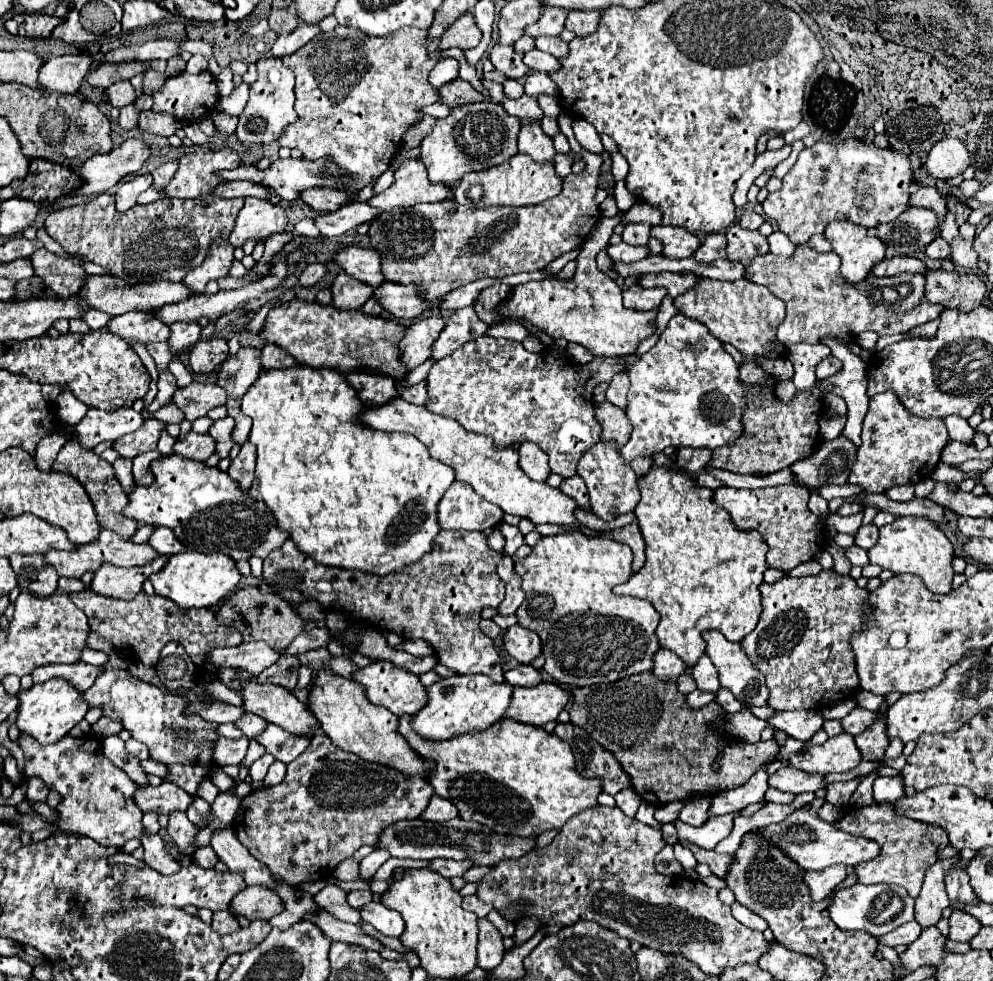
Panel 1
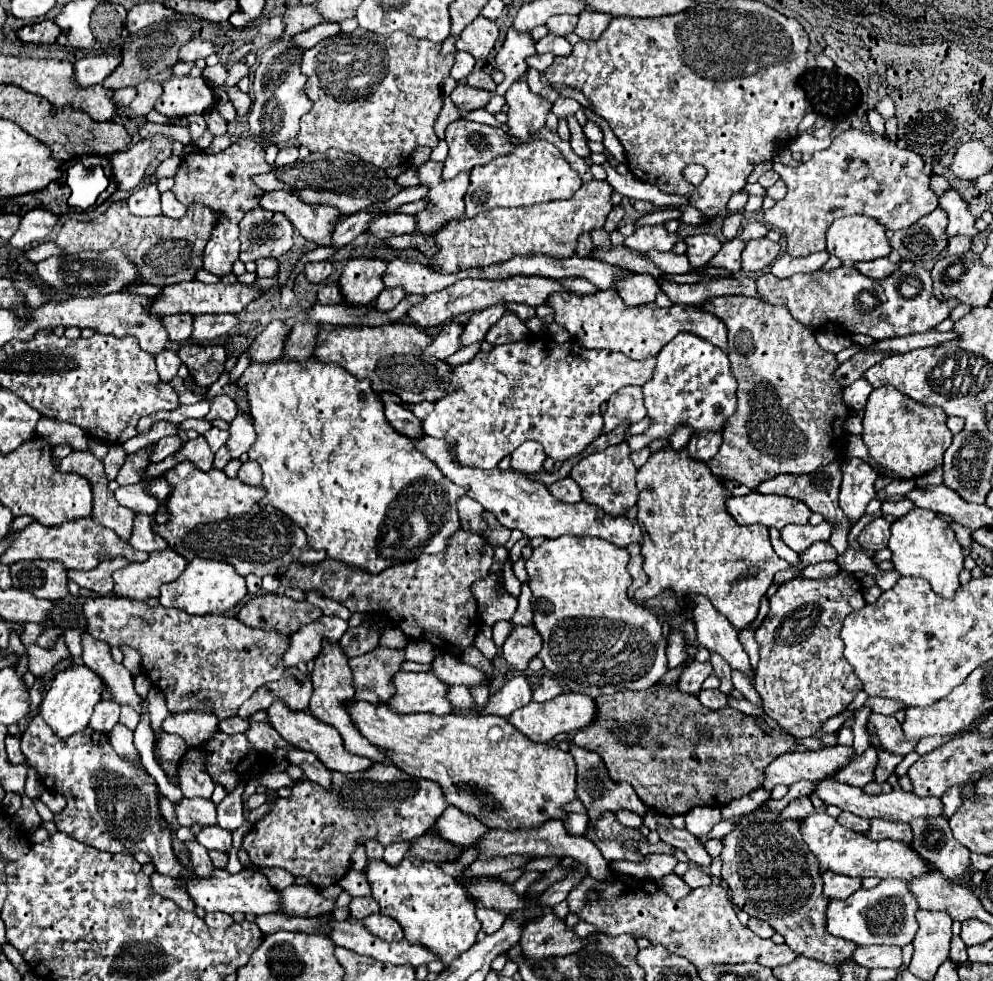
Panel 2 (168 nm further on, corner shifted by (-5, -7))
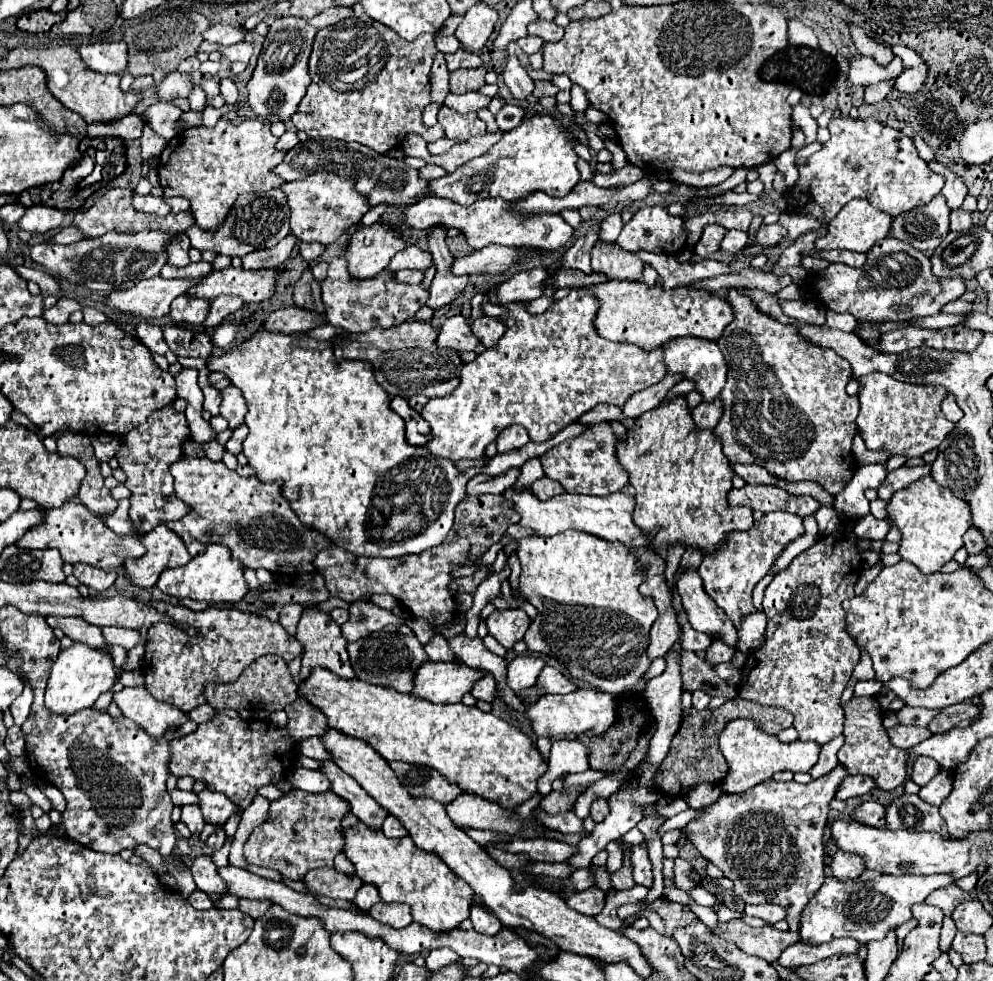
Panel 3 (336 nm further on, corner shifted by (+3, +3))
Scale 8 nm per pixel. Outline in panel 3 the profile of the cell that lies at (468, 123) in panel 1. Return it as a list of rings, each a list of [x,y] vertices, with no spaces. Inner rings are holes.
[[[441,106],[437,118],[439,118],[439,124],[445,128],[447,138],[451,138],[451,140],[465,142],[471,136],[485,134],[485,122],[479,120],[475,112],[459,114],[459,112],[451,110],[449,106]]]

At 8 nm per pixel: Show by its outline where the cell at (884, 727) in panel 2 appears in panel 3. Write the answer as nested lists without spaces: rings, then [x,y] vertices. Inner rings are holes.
[[[895,726],[889,732],[889,738],[891,742],[897,746],[897,748],[903,748],[903,750],[909,750],[913,746],[917,746],[919,742],[927,740],[929,736],[933,736],[933,732],[929,728],[919,728],[919,726]]]

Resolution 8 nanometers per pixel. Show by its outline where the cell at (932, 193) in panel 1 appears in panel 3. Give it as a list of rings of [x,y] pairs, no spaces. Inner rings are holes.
[[[913,134],[911,136],[913,138],[913,144],[915,144],[915,148],[917,148],[917,152],[919,152],[919,156],[925,160],[925,162],[929,162],[929,160],[935,160],[935,152],[931,150],[931,146],[919,136],[919,134]]]

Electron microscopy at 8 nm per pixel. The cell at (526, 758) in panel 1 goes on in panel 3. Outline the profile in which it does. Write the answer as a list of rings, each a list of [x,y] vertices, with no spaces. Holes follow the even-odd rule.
[[[313,668],[307,680],[299,684],[297,696],[315,704],[315,708],[327,716],[327,724],[331,728],[345,732],[351,738],[367,742],[387,762],[401,760],[407,764],[423,764],[435,768],[443,776],[447,776],[447,780],[459,784],[467,794],[487,798],[491,802],[501,804],[503,808],[515,808],[525,800],[529,800],[537,792],[539,776],[547,772],[547,762],[541,758],[535,744],[521,730],[497,718],[495,714],[481,712],[477,706],[465,706],[465,704],[439,706],[427,700],[419,700],[417,696],[411,694],[395,692],[393,688],[361,682],[357,678],[345,680],[325,668]]]

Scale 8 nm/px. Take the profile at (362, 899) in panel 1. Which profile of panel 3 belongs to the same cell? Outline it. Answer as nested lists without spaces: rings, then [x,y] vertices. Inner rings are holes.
[[[363,884],[353,902],[359,906],[361,912],[367,912],[371,906],[375,906],[375,904],[381,902],[379,900],[379,890],[373,884]]]

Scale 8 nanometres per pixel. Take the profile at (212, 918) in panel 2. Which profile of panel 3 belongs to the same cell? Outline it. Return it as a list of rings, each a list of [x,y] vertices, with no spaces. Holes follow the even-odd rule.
[[[195,890],[187,900],[189,900],[189,904],[195,906],[197,910],[209,910],[209,908],[213,908],[211,898],[209,898],[205,892],[201,892],[201,890]]]

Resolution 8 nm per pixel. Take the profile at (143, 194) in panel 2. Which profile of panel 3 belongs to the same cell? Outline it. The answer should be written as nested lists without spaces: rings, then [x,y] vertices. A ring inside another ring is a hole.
[[[151,194],[147,196],[133,196],[133,206],[139,212],[149,212],[155,216],[167,216],[171,212],[171,206],[163,202],[163,198],[153,198]]]

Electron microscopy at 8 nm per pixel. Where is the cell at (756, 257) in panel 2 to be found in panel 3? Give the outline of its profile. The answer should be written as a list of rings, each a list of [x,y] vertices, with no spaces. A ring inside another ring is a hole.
[[[763,224],[757,232],[757,244],[759,246],[775,246],[785,238],[787,230],[781,224]]]

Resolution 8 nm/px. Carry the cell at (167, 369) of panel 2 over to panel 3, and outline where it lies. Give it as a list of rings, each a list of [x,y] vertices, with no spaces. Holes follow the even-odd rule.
[[[139,322],[137,324],[137,334],[139,338],[151,348],[151,352],[155,354],[165,354],[169,348],[167,348],[167,342],[163,340],[163,332],[161,332],[161,326],[157,324],[147,324],[147,322]]]

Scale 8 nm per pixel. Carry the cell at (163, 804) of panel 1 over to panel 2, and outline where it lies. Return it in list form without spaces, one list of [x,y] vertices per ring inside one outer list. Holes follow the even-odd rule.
[[[181,798],[179,802],[173,804],[175,806],[175,820],[179,826],[215,826],[217,818],[215,818],[215,804],[211,800],[205,798]]]

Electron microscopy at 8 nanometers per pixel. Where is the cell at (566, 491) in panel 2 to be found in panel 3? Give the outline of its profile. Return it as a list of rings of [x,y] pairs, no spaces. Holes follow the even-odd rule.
[[[539,478],[539,480],[533,484],[531,492],[533,492],[539,500],[549,500],[549,498],[553,498],[553,496],[557,496],[557,494],[563,494],[565,490],[561,488],[561,484],[555,484],[555,480]]]

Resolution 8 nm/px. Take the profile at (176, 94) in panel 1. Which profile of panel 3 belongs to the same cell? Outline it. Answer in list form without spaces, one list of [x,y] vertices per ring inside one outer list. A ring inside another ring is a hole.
[[[171,72],[159,86],[159,98],[169,102],[169,100],[175,100],[175,98],[187,98],[193,90],[193,84],[191,84],[191,76],[189,74],[181,74],[181,72]]]

